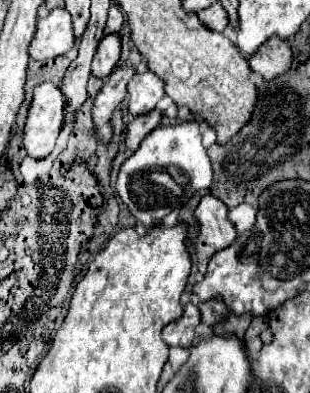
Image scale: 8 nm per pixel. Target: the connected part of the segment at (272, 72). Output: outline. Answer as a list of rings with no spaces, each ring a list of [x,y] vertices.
[[[271,37],[261,45],[261,49],[249,59],[249,65],[255,73],[259,73],[265,81],[273,81],[275,77],[289,71],[293,63],[293,51],[287,41],[277,41]]]

